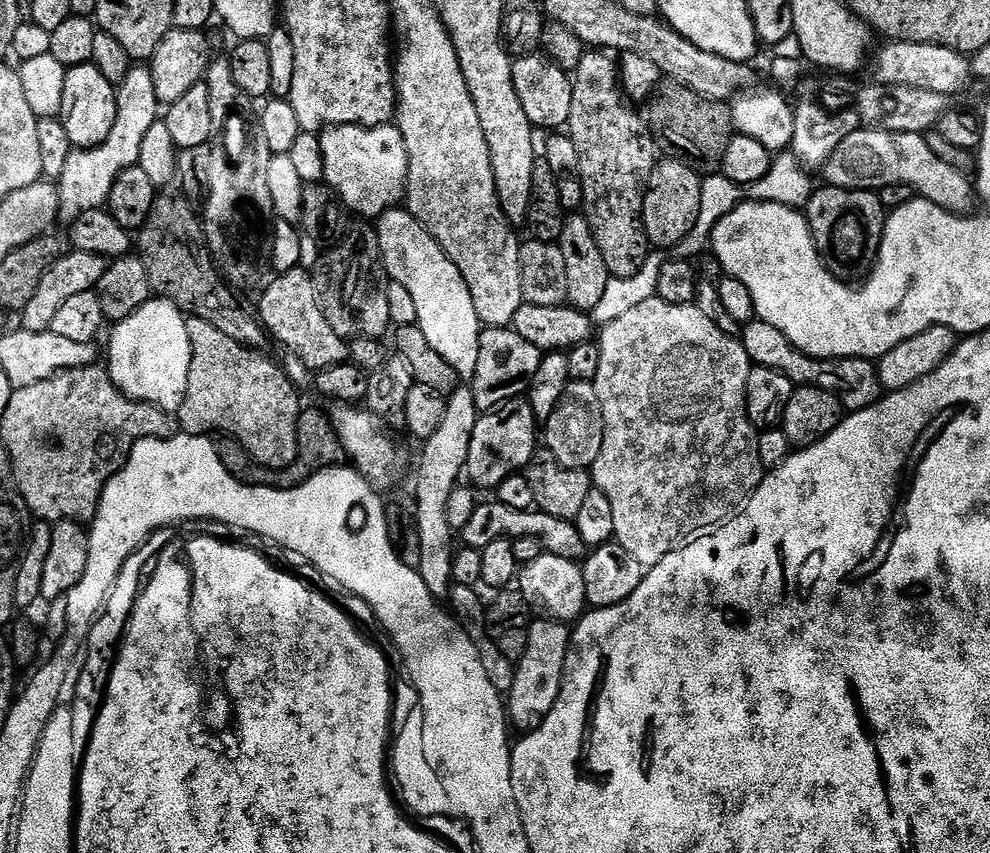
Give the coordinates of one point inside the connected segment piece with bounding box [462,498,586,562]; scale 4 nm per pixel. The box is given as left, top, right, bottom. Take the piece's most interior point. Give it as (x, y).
(492, 522)

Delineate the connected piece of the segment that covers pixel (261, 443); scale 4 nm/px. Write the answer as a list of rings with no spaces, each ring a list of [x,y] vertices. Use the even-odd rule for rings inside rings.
[[[197,316],[191,317],[188,320],[188,329],[192,335],[192,357],[190,358],[190,374],[188,375],[188,385],[186,386],[186,398],[182,402],[180,411],[180,430],[185,436],[207,436],[211,437],[212,432],[220,432],[225,437],[237,440],[243,446],[245,453],[249,457],[252,456],[264,468],[280,468],[279,470],[287,470],[292,467],[296,461],[296,455],[300,453],[298,446],[298,422],[300,421],[300,413],[302,411],[302,403],[300,404],[300,396],[297,385],[293,384],[292,379],[288,377],[288,373],[284,371],[279,363],[275,364],[272,360],[267,360],[264,357],[263,351],[247,348],[244,344],[239,344],[230,338],[230,334],[222,334],[222,330],[218,330],[218,326],[212,326],[210,322],[206,322]]]

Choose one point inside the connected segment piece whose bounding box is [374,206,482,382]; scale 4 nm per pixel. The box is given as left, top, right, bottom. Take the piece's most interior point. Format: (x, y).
(412, 257)

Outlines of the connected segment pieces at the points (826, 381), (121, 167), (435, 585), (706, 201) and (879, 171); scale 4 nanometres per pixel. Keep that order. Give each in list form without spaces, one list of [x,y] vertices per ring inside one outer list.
[[[759,318],[743,325],[742,343],[746,354],[758,368],[769,368],[786,374],[792,383],[806,388],[817,388],[834,394],[841,406],[849,413],[861,412],[872,404],[877,404],[882,398],[880,379],[876,373],[875,363],[862,358],[846,358],[845,360],[815,360],[799,352],[795,346],[782,334],[782,330],[774,330],[770,322]]]
[[[134,66],[130,74],[118,86],[116,94],[116,117],[114,130],[110,130],[110,138],[96,148],[78,148],[66,162],[66,170],[62,170],[58,181],[60,189],[60,216],[79,218],[87,213],[103,209],[110,198],[110,190],[114,190],[114,182],[127,168],[138,165],[138,154],[142,151],[142,142],[154,126],[162,112],[158,94],[154,94],[154,78],[151,67]]]
[[[460,386],[447,397],[448,409],[442,426],[429,440],[423,441],[420,452],[420,469],[416,472],[416,508],[414,515],[418,522],[418,538],[422,541],[422,562],[419,566],[422,582],[433,598],[447,597],[452,590],[452,536],[454,530],[446,518],[446,502],[450,494],[461,483],[468,466],[470,438],[474,438],[474,426],[478,419],[476,403],[471,387]]]
[[[791,152],[779,153],[773,159],[772,166],[766,177],[760,179],[756,184],[735,184],[729,176],[723,174],[705,175],[702,180],[702,206],[698,214],[698,222],[694,222],[694,230],[690,230],[690,234],[686,234],[684,239],[684,244],[689,252],[687,255],[689,257],[696,255],[696,257],[699,257],[709,247],[712,231],[716,223],[722,218],[726,218],[726,214],[733,212],[736,205],[741,201],[751,202],[762,199],[774,204],[786,205],[788,208],[803,209],[814,190],[808,176],[809,173],[801,167],[796,156]]]
[[[861,130],[850,134],[834,150],[834,154],[830,154],[830,158],[824,163],[822,175],[828,179],[825,181],[834,188],[879,190],[887,184],[905,184],[912,188],[913,193],[919,194],[931,204],[942,206],[947,212],[968,214],[973,211],[973,181],[965,173],[954,170],[954,166],[942,162],[942,158],[938,158],[938,154],[934,154],[934,150],[930,150],[927,139],[919,132],[874,132],[871,130]]]

